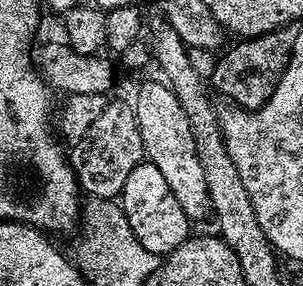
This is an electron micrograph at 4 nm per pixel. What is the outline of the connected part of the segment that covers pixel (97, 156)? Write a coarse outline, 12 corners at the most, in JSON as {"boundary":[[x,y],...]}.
{"boundary":[[113,99],[70,163],[89,197],[119,197],[146,160],[135,107]]}

